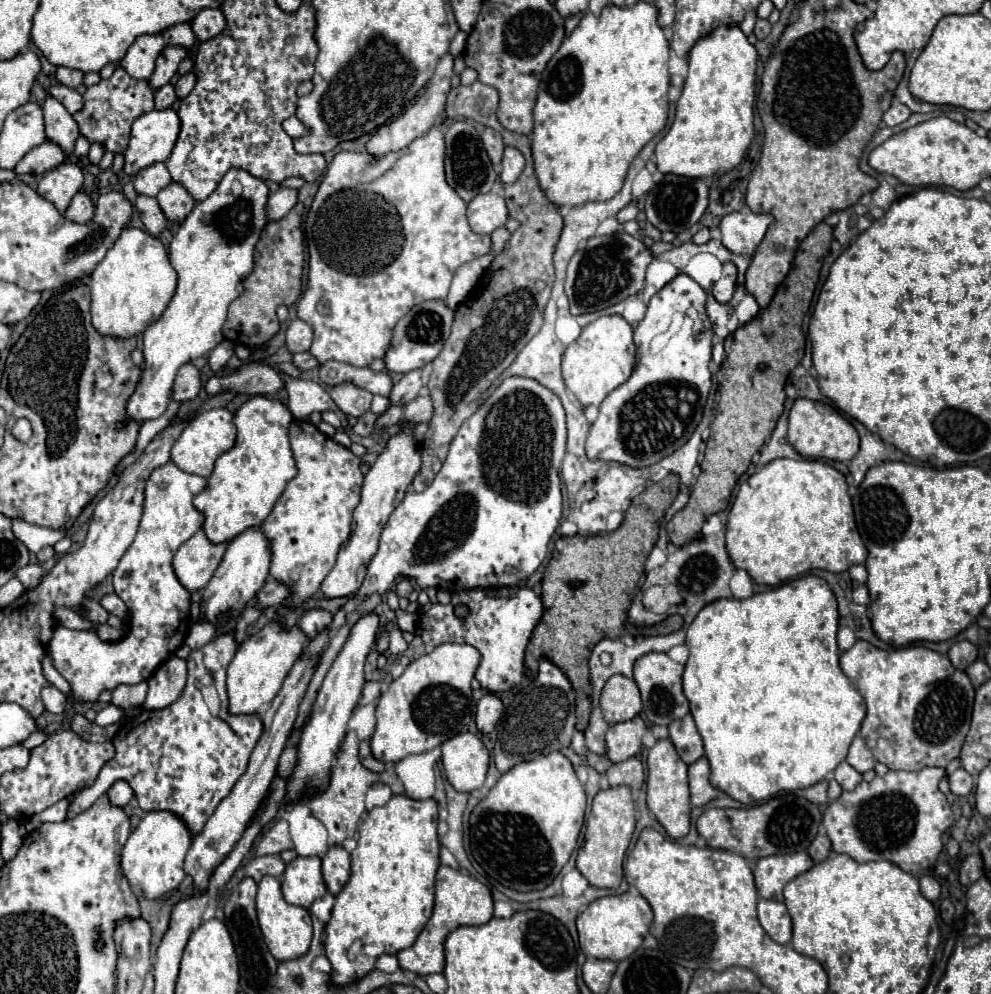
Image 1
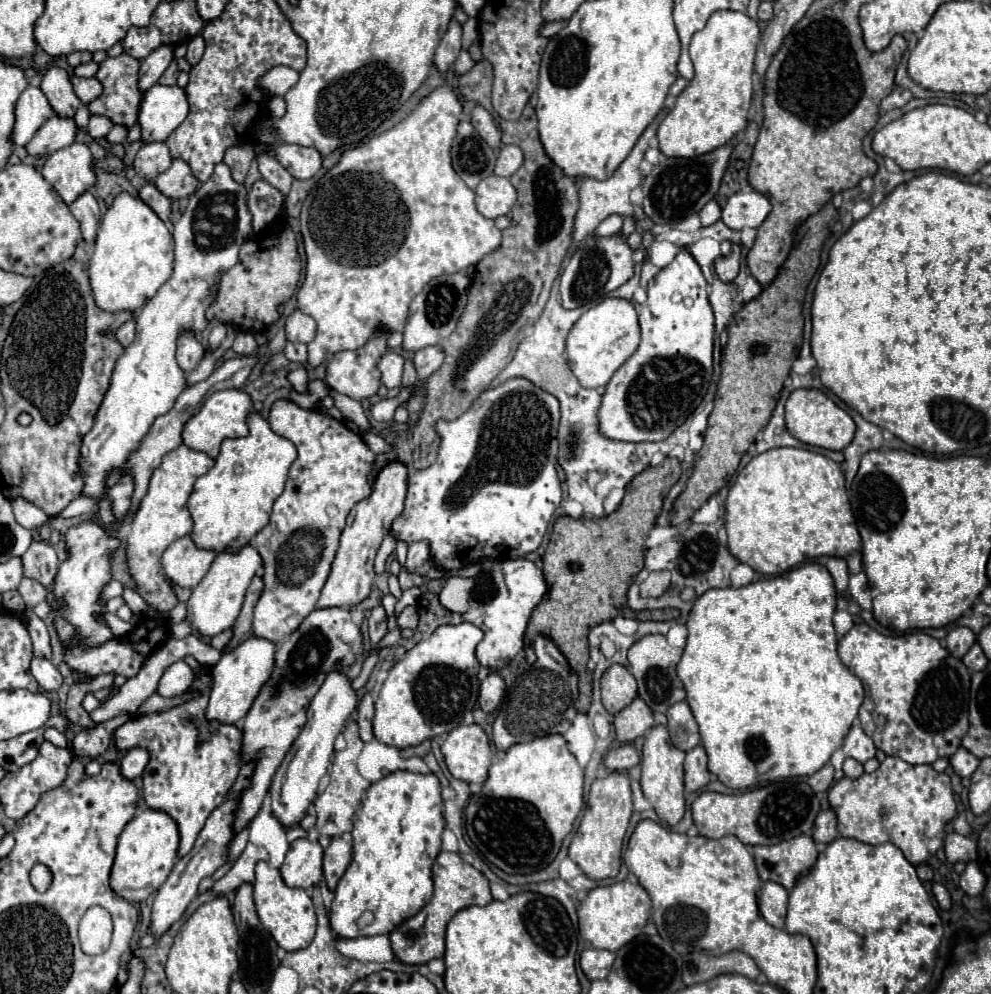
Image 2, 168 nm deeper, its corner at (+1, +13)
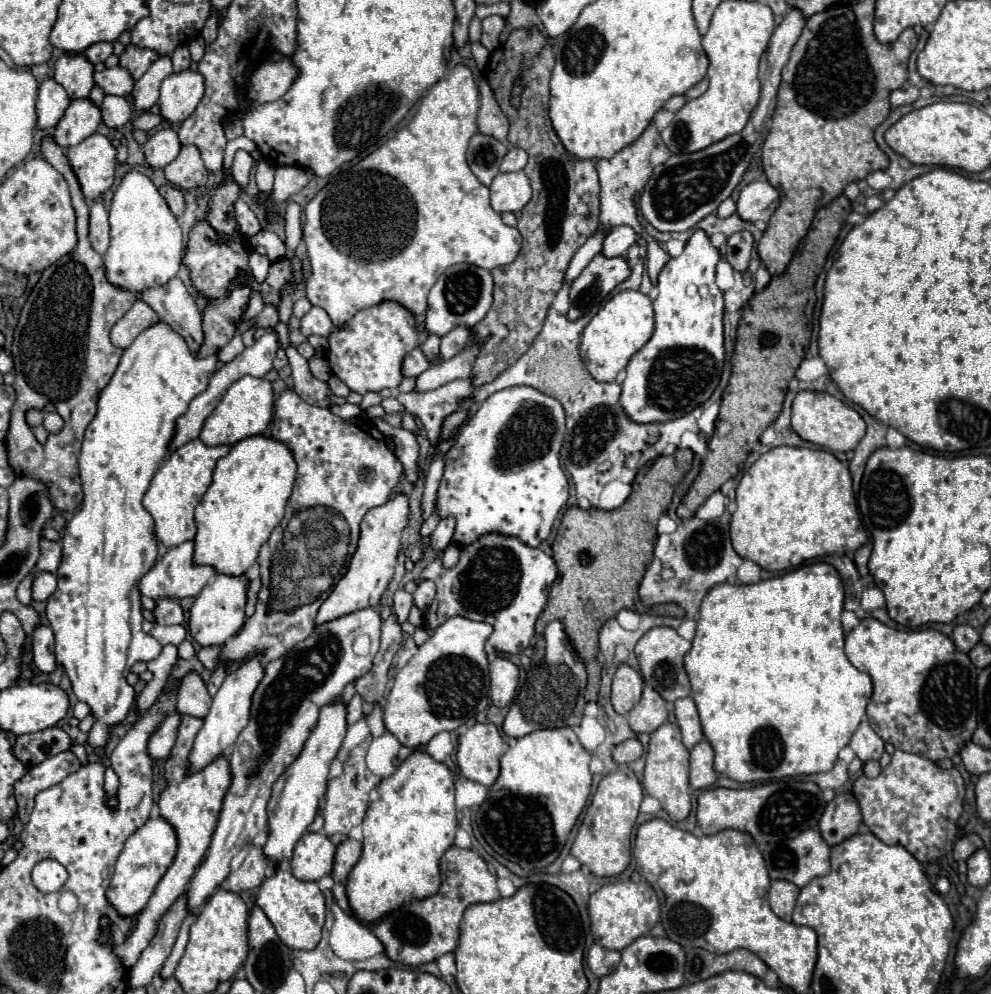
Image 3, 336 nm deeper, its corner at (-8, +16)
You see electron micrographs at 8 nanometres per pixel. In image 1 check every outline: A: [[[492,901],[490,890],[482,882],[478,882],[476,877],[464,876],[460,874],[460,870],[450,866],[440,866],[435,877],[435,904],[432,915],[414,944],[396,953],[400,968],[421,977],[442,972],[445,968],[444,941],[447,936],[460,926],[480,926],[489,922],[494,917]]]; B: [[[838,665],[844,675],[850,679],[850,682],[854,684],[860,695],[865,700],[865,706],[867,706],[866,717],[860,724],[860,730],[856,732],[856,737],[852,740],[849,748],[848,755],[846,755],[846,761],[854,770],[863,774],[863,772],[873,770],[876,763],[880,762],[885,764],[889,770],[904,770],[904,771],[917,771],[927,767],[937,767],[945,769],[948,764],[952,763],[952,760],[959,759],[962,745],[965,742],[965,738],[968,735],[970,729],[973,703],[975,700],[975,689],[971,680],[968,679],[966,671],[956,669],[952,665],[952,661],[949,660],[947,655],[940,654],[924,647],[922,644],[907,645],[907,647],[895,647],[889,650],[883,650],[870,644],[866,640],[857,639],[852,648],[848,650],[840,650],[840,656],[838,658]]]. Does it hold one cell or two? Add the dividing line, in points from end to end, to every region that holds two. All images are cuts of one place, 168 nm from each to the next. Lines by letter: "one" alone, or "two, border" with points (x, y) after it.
A: one
B: two, border (856, 736), (859, 735), (863, 739), (877, 762)

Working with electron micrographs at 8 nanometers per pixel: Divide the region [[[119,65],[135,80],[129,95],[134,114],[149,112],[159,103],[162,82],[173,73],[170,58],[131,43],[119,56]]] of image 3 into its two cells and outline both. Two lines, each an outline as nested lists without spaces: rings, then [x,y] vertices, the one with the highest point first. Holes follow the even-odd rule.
[[[131,43],[129,46],[126,46],[124,52],[119,56],[119,65],[122,68],[126,68],[132,79],[136,81],[150,69],[152,63],[158,60],[160,56],[161,54],[158,54],[158,52],[140,48]]]
[[[160,56],[150,69],[135,81],[131,96],[134,114],[149,112],[159,103],[160,86],[165,78],[173,73],[173,65],[168,56]]]

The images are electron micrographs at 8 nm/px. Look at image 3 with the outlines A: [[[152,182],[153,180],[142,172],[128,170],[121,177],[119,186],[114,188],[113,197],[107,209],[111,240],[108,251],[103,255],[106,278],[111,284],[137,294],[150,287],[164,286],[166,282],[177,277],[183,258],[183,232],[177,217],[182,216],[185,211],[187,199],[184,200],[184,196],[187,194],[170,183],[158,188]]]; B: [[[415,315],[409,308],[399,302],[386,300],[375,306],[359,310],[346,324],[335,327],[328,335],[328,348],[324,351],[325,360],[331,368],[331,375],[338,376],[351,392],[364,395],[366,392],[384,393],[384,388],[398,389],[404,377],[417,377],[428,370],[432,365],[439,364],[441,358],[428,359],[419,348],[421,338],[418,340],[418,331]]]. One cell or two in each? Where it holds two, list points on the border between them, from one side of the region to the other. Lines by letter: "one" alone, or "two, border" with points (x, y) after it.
A: two, border (159, 188), (159, 194), (176, 217)
B: two, border (418, 347), (415, 347), (403, 359), (401, 372), (405, 376)

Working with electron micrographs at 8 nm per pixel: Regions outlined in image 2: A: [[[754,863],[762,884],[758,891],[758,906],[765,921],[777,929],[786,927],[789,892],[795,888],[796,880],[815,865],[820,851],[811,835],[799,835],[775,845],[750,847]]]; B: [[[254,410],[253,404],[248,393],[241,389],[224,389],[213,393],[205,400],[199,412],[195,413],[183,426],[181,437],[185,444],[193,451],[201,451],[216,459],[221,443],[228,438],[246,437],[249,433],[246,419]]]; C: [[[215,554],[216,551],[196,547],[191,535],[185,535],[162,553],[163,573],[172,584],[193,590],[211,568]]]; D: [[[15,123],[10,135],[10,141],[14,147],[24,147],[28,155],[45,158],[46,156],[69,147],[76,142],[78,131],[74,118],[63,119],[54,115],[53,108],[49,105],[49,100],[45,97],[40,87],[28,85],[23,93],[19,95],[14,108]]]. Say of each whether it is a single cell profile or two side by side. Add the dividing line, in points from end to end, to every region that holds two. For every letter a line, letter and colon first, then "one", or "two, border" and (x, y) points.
A: two, border (762, 882), (766, 880), (778, 882), (788, 892)
B: one
C: one
D: two, border (53, 115), (34, 133), (24, 146)

